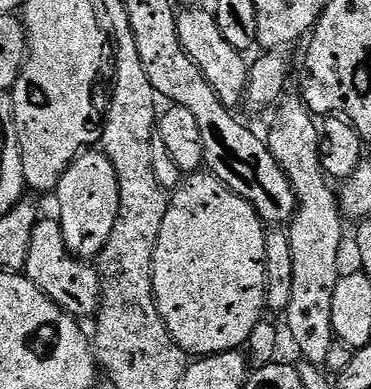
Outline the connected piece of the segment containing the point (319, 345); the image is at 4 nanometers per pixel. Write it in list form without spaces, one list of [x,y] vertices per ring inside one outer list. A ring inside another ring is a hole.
[[[301,99],[289,100],[277,109],[278,121],[268,135],[270,153],[284,170],[298,199],[298,210],[288,225],[292,246],[292,302],[288,302],[284,320],[295,346],[302,351],[301,359],[322,366],[336,343],[332,330],[332,293],[340,275],[338,255],[342,252],[344,213],[335,189],[334,192],[330,189],[331,181],[320,166],[319,125]]]

